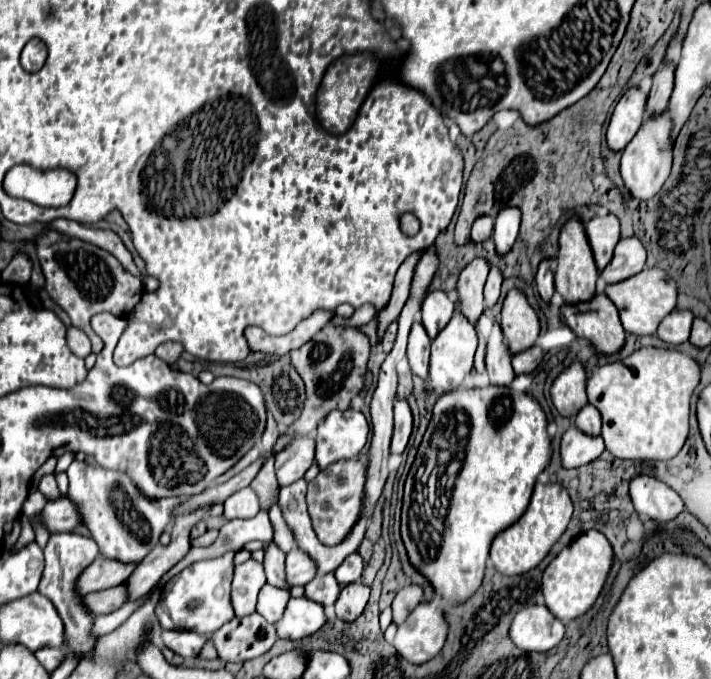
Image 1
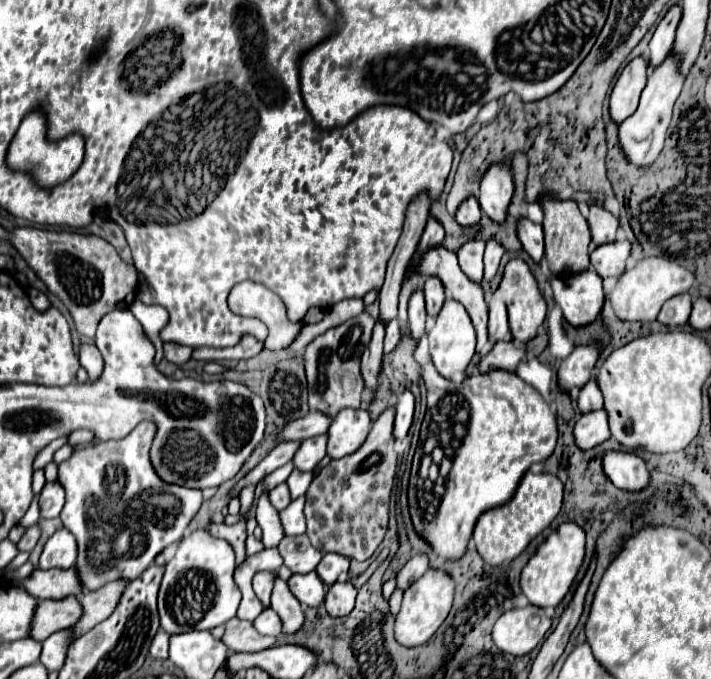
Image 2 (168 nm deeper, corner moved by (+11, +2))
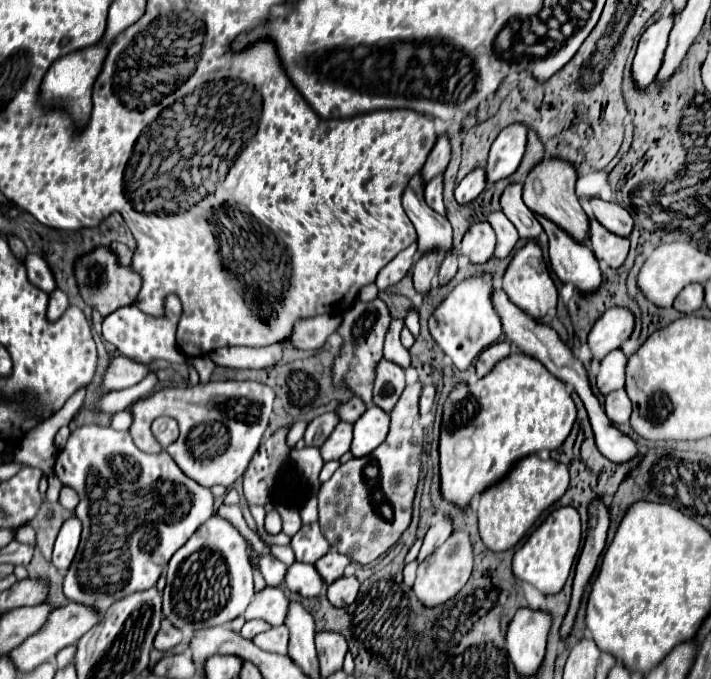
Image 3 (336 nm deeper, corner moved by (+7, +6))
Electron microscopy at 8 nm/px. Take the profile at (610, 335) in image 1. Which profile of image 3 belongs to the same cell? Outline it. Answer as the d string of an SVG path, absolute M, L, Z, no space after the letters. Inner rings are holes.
M536 215L550 239L550 263L554 273L566 283L576 283L580 293L592 293L602 283L598 259L586 243L574 241L564 229L556 227L550 219Z

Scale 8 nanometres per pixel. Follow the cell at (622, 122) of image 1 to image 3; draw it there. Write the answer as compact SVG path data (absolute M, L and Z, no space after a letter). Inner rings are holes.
M676 13L658 17L652 25L646 27L646 31L640 37L638 51L632 63L632 77L638 87L646 87L654 81L656 71L664 57L664 47L668 45L670 29L674 27Z

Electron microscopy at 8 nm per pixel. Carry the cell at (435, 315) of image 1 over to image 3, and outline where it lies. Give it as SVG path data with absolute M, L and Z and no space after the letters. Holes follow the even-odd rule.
M450 251L446 255L446 259L442 261L442 265L440 265L440 271L438 271L440 285L446 285L456 275L456 271L458 271L458 253L456 251Z

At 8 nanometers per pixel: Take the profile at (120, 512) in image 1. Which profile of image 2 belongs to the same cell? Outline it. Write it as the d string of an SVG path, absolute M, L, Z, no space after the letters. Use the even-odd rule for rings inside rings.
M148 421L140 423L128 437L120 441L94 443L94 447L86 447L82 451L74 451L72 457L58 465L58 483L66 491L66 505L60 513L60 519L68 531L78 541L78 573L84 589L98 589L114 579L136 579L154 557L168 547L170 543L178 543L202 505L202 491L188 489L180 485L164 483L152 469L148 449L152 443L156 427Z

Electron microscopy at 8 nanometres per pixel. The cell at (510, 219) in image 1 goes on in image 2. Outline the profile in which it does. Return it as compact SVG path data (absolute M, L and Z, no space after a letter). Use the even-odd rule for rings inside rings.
M504 163L492 165L482 183L480 183L480 197L478 203L482 211L496 223L504 223L504 215L508 215L508 203L514 195L514 181L512 173Z

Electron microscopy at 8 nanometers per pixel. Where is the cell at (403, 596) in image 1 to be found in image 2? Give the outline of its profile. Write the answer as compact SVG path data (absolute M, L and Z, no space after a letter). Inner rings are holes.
M414 555L396 575L396 589L406 591L416 579L420 579L420 575L424 575L424 571L428 571L428 557L426 555Z

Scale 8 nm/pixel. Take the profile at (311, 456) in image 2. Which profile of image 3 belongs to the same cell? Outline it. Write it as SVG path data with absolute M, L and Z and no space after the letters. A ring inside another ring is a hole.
M340 423L326 439L326 443L320 447L322 459L324 461L340 459L344 453L350 451L350 445L352 445L352 423Z

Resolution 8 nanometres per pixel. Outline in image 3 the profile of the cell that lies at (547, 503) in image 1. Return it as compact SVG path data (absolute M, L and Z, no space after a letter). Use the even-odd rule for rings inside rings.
M528 455L514 465L504 479L484 489L478 505L478 525L484 545L492 551L506 551L514 547L526 531L534 525L538 515L558 501L568 489L568 467L554 459L540 459Z

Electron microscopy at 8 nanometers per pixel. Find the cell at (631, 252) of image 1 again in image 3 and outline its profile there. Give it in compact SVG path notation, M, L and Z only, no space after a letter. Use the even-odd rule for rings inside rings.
M596 219L590 221L590 243L596 259L614 269L624 263L628 255L628 245L630 245L626 237L608 235L608 231L604 231L604 227L596 223Z

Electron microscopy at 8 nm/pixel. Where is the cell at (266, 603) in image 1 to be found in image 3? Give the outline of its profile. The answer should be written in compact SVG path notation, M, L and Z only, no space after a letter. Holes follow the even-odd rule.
M262 555L260 557L260 573L264 575L264 579L270 587L278 587L284 583L286 565L282 561L278 561L274 555Z

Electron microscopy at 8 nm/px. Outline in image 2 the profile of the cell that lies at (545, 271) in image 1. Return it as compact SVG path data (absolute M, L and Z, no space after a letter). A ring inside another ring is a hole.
M528 219L520 221L518 227L518 237L526 249L526 253L532 257L534 263L540 263L544 257L544 233L542 225L534 225Z

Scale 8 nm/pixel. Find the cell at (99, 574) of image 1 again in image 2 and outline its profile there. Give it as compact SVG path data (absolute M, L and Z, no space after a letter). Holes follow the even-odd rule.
M76 565L70 569L36 569L28 579L20 583L36 599L64 599L68 595L80 595L84 587L76 583Z

